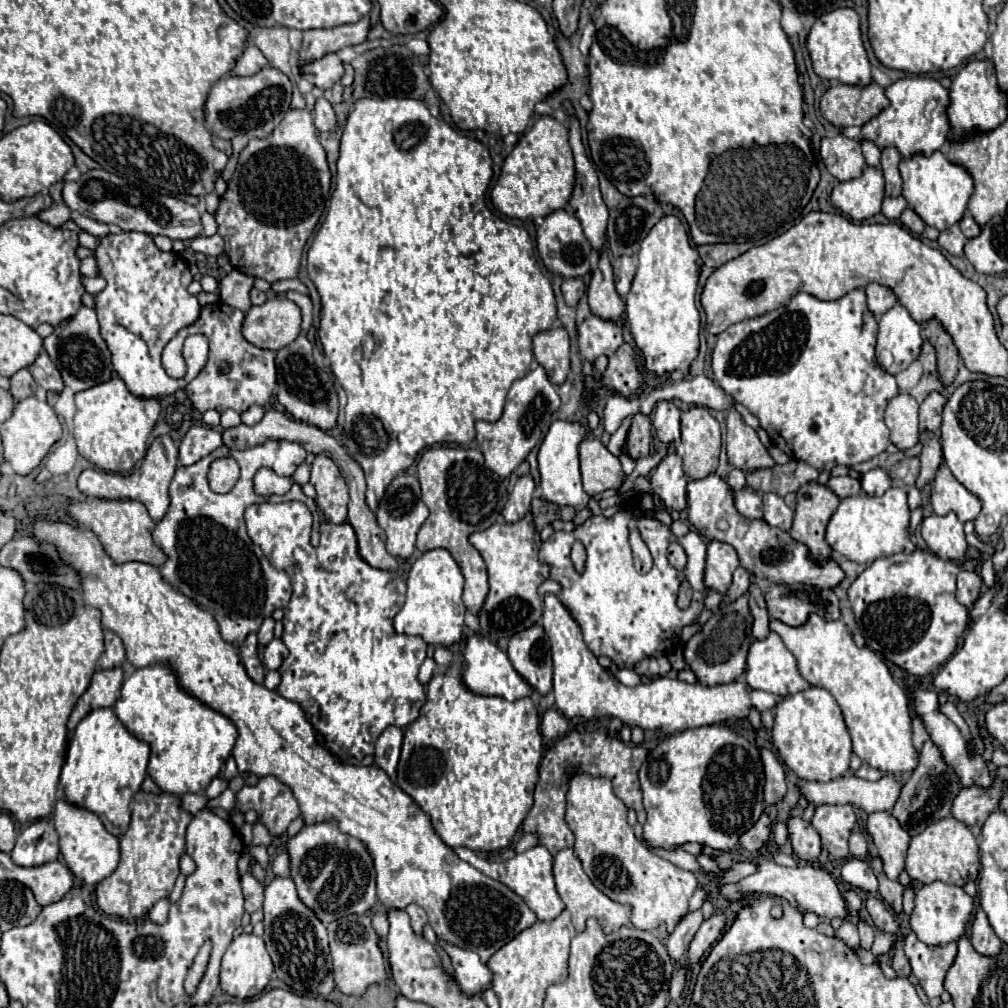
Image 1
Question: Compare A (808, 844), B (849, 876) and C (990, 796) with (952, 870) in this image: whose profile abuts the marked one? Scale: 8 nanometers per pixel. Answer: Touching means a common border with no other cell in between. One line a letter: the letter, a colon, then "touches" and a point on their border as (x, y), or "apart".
A: apart
B: apart
C: touches (960, 820)

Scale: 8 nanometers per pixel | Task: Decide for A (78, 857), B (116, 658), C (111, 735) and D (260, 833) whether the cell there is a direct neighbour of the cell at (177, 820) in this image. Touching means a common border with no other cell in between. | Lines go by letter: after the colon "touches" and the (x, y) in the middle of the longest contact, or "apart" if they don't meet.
A: touches (117, 863)
B: apart
C: touches (130, 814)
D: apart

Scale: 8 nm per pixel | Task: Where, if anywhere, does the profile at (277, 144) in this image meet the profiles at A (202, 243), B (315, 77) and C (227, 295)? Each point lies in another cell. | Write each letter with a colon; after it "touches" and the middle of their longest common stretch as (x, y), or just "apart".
A: touches (223, 240)
B: apart
C: touches (243, 272)

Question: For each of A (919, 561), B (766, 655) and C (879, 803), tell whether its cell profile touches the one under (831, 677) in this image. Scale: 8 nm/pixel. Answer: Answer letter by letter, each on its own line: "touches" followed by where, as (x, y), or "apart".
A: touches (875, 651)
B: touches (793, 656)
C: touches (895, 774)

